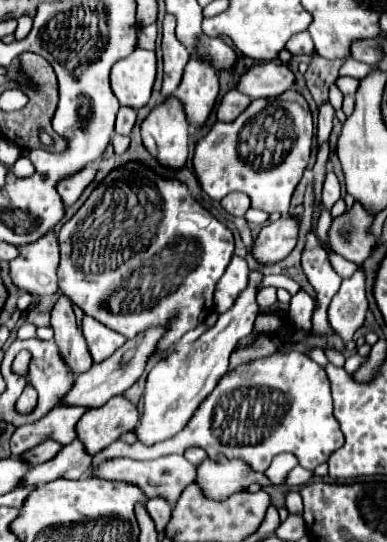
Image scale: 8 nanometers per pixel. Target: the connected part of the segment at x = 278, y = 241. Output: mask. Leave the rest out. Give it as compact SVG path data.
M283 216L277 222L269 222L261 228L251 247L251 254L261 266L275 264L289 256L297 244L297 220Z

